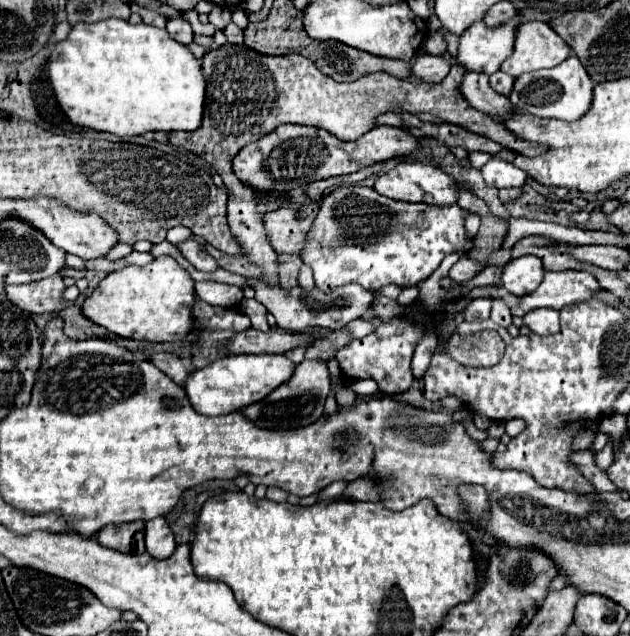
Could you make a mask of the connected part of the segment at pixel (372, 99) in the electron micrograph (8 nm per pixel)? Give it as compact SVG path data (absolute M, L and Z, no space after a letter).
M223 45L219 49L211 49L203 57L203 73L207 79L207 99L205 99L205 115L203 125L197 131L173 131L169 133L169 141L177 147L183 147L199 157L205 157L221 175L227 193L227 219L231 233L245 247L245 257L259 265L267 273L267 283L277 285L277 253L269 245L267 231L263 227L263 215L255 201L255 191L243 185L233 169L233 157L249 143L261 139L271 133L275 127L285 123L313 125L323 127L339 139L355 141L373 129L375 119L389 111L405 111L411 115L431 113L447 123L455 123L461 127L469 127L469 131L477 135L485 135L491 141L527 157L535 157L543 151L541 145L519 139L511 133L501 119L485 115L473 109L461 95L459 87L465 77L465 67L459 63L453 65L451 73L441 83L429 83L419 79L397 79L389 73L373 73L369 77L361 77L353 83L337 83L325 77L313 61L301 55L283 55L283 57L265 57L253 53L243 45Z

